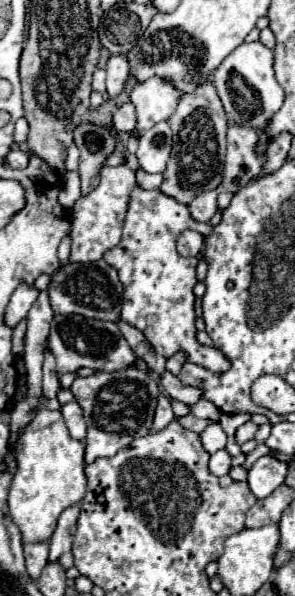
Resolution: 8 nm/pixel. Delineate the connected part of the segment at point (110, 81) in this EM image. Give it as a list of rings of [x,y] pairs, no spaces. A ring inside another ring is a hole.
[[[112,56],[108,60],[108,68],[106,68],[106,92],[110,98],[116,98],[122,94],[122,90],[126,88],[128,80],[130,80],[130,64],[126,58],[122,56]]]

